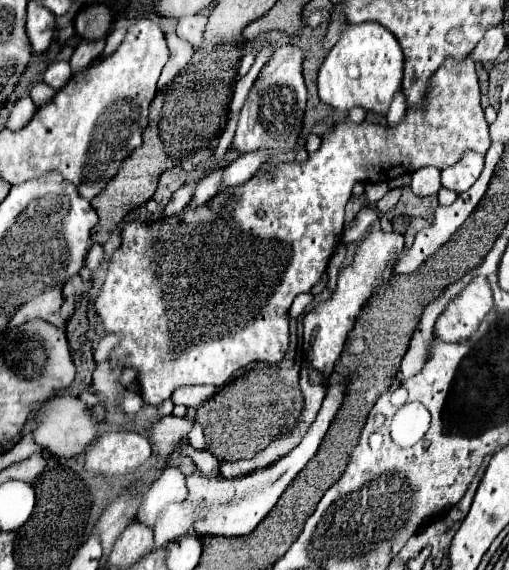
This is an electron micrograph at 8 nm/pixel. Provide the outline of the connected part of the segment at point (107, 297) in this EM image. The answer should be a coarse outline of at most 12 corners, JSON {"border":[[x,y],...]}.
{"border":[[474,62],[396,128],[126,224],[94,300],[146,404],[280,362],[356,182],[490,148]]}

